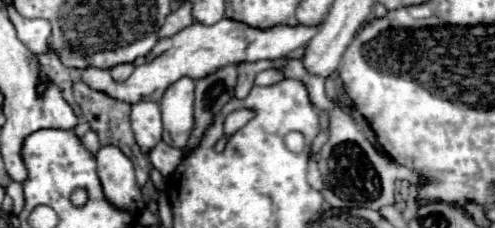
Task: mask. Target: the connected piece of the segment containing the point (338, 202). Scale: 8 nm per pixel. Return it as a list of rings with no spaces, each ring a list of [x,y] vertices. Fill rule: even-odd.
[[[286,60],[286,66],[282,68],[286,78],[298,78],[306,84],[308,94],[314,102],[316,108],[322,108],[324,112],[328,112],[330,116],[330,136],[328,142],[322,146],[320,150],[320,160],[318,160],[318,168],[320,174],[324,178],[324,188],[322,188],[322,196],[324,200],[334,206],[334,208],[352,208],[352,206],[360,206],[360,208],[372,208],[378,210],[386,204],[394,204],[394,182],[396,180],[412,180],[418,182],[422,180],[416,172],[410,172],[408,168],[396,164],[390,156],[378,152],[362,134],[362,130],[356,126],[356,122],[352,120],[352,116],[348,112],[342,110],[342,106],[326,96],[326,88],[324,88],[324,78],[308,74],[302,66],[300,60]]]

